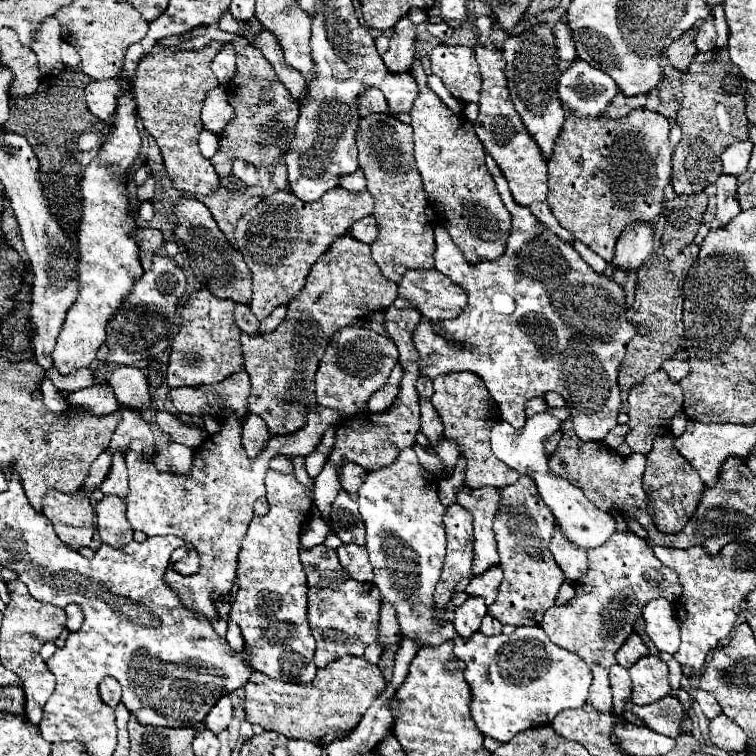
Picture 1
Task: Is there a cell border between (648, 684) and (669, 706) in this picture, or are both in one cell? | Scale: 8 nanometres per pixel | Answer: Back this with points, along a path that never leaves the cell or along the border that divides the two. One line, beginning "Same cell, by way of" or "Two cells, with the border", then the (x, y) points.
Two cells, with the border (632, 702), (637, 706), (648, 706), (673, 694)

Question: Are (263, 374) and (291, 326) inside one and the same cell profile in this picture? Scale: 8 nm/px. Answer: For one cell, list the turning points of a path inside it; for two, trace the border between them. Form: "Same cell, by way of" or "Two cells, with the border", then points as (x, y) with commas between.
Same cell, by way of (270, 354)

